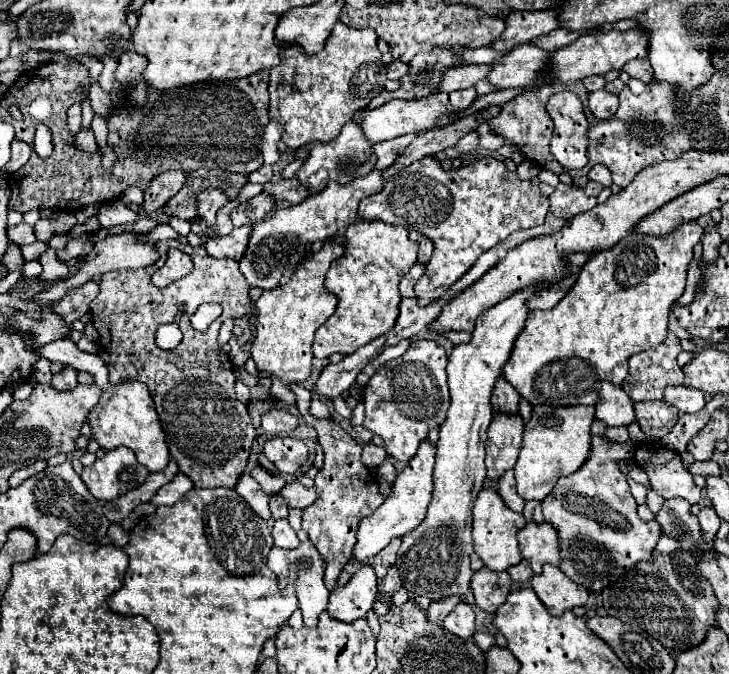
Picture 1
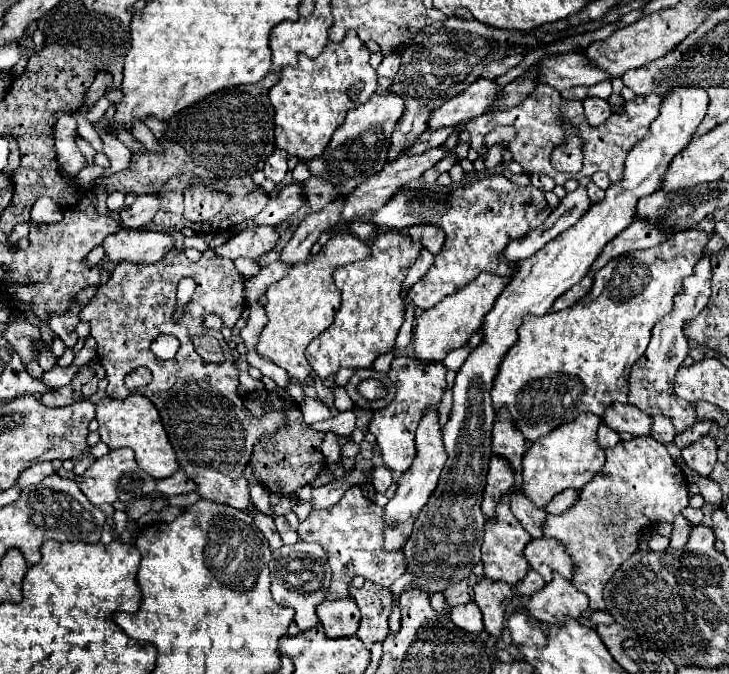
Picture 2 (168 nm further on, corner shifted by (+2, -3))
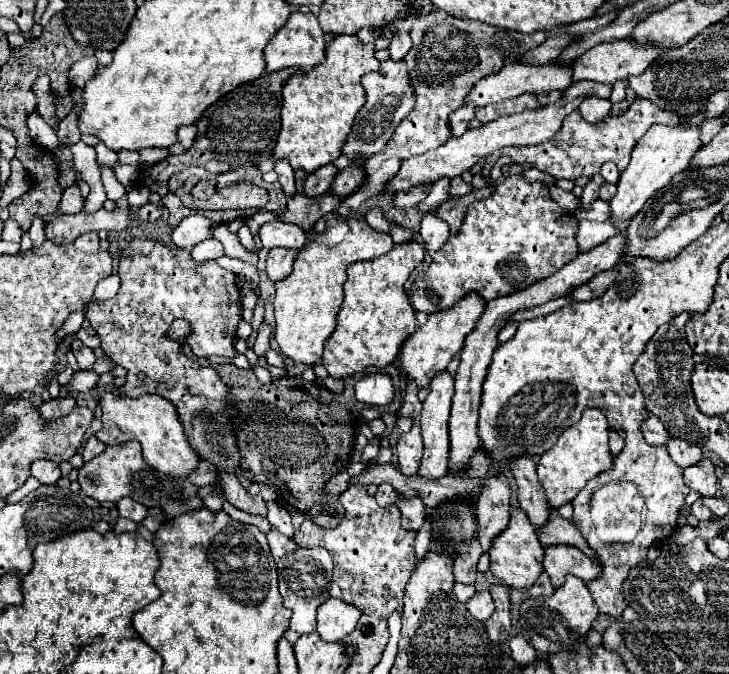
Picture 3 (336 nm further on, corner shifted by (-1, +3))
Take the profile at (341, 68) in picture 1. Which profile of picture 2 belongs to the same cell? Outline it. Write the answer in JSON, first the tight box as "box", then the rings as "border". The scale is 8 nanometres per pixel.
{"box":[269,31,377,161],"border":[[[349,31],[343,41],[327,43],[319,57],[309,59],[305,54],[300,53],[296,68],[284,67],[281,72],[281,81],[269,91],[271,105],[275,107],[275,145],[287,151],[289,157],[297,157],[303,161],[311,161],[319,157],[323,149],[327,147],[327,143],[331,141],[333,131],[345,121],[345,113],[351,107],[357,107],[359,103],[367,101],[371,93],[375,93],[377,89],[377,73],[369,65],[369,55],[371,51],[365,47],[365,43],[357,39],[353,31]]]}

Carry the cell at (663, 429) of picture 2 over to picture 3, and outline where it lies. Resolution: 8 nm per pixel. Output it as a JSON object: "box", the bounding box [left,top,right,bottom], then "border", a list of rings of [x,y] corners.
{"box":[666,435,702,469],"border":[[[670,435],[670,441],[668,441],[666,447],[668,447],[670,457],[672,457],[682,469],[688,467],[688,465],[692,465],[692,463],[696,463],[698,459],[702,459],[702,449],[698,449],[698,447],[690,445],[690,443],[674,437],[674,435]]]}

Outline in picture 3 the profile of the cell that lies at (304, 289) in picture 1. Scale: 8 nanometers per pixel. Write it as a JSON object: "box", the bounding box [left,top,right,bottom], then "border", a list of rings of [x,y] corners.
{"box":[274,219,392,363],"border":[[[328,219],[326,230],[298,253],[292,273],[282,281],[276,281],[274,339],[278,341],[282,355],[290,357],[294,363],[320,363],[324,343],[336,327],[336,315],[344,299],[342,285],[346,281],[346,267],[356,261],[376,259],[392,247],[390,235],[372,229],[364,219]]]}

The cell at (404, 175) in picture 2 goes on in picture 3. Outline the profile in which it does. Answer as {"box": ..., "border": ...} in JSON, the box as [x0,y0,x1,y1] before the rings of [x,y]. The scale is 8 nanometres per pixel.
{"box":[384,81,612,195],"border":[[[576,81],[572,83],[566,91],[564,91],[564,97],[552,105],[546,105],[544,109],[536,109],[536,111],[522,111],[518,115],[510,115],[510,117],[502,117],[502,119],[496,119],[492,123],[486,123],[478,129],[468,129],[462,137],[454,139],[450,137],[444,145],[440,145],[438,149],[430,151],[430,153],[424,153],[424,155],[414,155],[406,161],[402,161],[400,165],[400,171],[386,183],[386,189],[384,193],[388,195],[394,195],[398,191],[406,191],[414,185],[420,185],[424,181],[436,181],[440,177],[456,177],[456,175],[462,175],[466,169],[470,169],[478,159],[482,157],[488,157],[490,153],[506,147],[506,145],[538,145],[538,143],[544,143],[548,139],[554,137],[554,133],[560,129],[562,125],[562,119],[578,109],[580,101],[584,101],[586,97],[590,95],[596,95],[596,97],[604,97],[608,99],[612,93],[612,85],[604,85],[604,83],[594,83],[594,81]]]}

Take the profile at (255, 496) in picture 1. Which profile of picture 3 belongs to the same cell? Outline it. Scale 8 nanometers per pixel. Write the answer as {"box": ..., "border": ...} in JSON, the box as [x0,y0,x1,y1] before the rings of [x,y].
{"box":[266,529,296,559],"border":[[[270,529],[266,537],[268,537],[268,545],[272,549],[274,559],[280,559],[282,555],[286,555],[286,553],[290,553],[290,551],[296,549],[296,543],[292,539],[286,539],[284,535],[280,535],[276,529]]]}

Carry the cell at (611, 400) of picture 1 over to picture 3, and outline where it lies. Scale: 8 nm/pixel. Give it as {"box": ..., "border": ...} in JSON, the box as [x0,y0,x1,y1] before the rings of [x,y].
{"box":[642,411,668,445],"border":[[[646,411],[648,417],[642,423],[642,435],[650,445],[664,445],[668,441],[668,431],[662,425],[662,421],[658,421],[658,417],[654,417],[654,413]]]}

